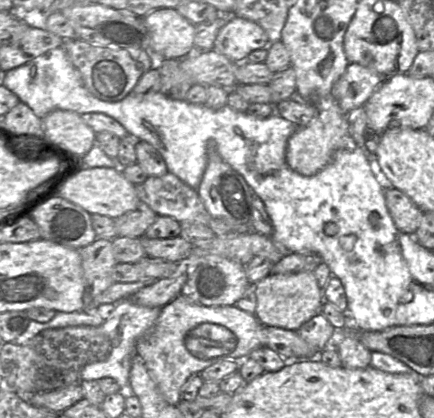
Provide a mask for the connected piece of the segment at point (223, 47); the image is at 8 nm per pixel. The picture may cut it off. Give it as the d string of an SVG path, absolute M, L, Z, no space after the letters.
M229 16L215 38L213 50L235 63L242 63L252 51L269 45L268 35L257 23Z

